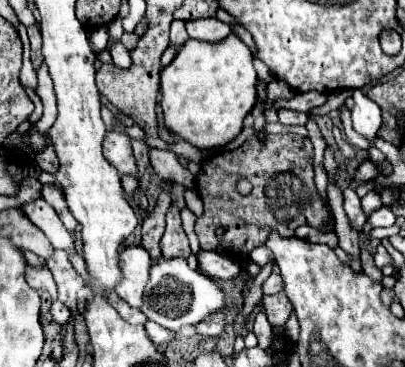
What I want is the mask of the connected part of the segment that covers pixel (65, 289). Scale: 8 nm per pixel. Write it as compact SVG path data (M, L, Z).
M55 250L55 256L47 262L47 268L51 270L57 290L59 290L59 300L65 302L67 306L77 304L77 290L83 288L83 278L75 272L69 254L65 250Z

